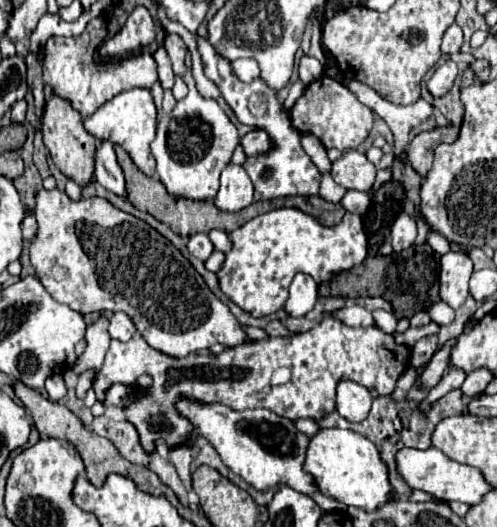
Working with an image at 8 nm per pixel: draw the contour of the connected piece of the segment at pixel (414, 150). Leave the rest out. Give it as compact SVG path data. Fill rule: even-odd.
M453 125L447 127L433 127L429 131L421 131L413 141L409 141L407 145L407 161L409 165L419 173L425 175L427 169L431 169L433 163L433 147L437 143L451 143L457 139L459 129Z

